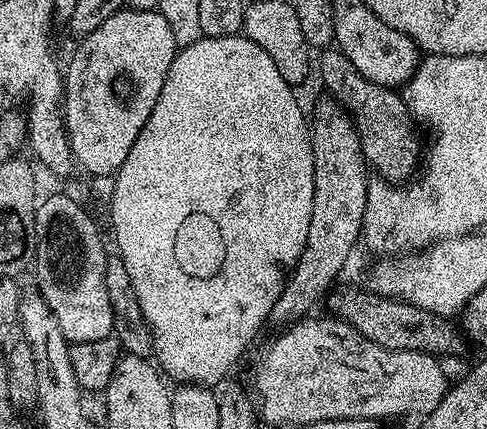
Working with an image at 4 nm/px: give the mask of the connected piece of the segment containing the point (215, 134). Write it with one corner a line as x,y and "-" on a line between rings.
243,34
228,36
227,38
211,38
210,36
197,40
191,45
182,47
178,51
177,57
171,62
171,70
167,70
167,82
163,82
163,90
159,94
159,102
155,102
155,110
151,118
147,118
147,126
139,130
139,138
135,138
135,146
131,146
131,154
127,154
127,162
113,176
113,236
117,239
116,255
123,258
123,266
127,266
127,274
131,274
131,286
135,286
135,298
139,298
139,310
143,310
143,318
147,318
149,329
153,335
153,350
155,353
155,363
162,373
170,381
177,380
178,385
199,384
202,386
220,385
226,379
225,375
236,366
241,360
241,355
253,344
253,339
261,332
261,327
269,324
269,315
275,306
275,302
280,298
281,291
289,274
299,262
299,254
303,254
303,246
307,242
307,230
311,226
311,210
313,209
313,195
315,194
315,166
313,165
313,138
311,135
311,124
307,119
307,112
301,109
301,104
297,101
294,85
283,82
283,77
279,75
279,69
275,67
275,62
271,62
267,50
263,46
255,46

